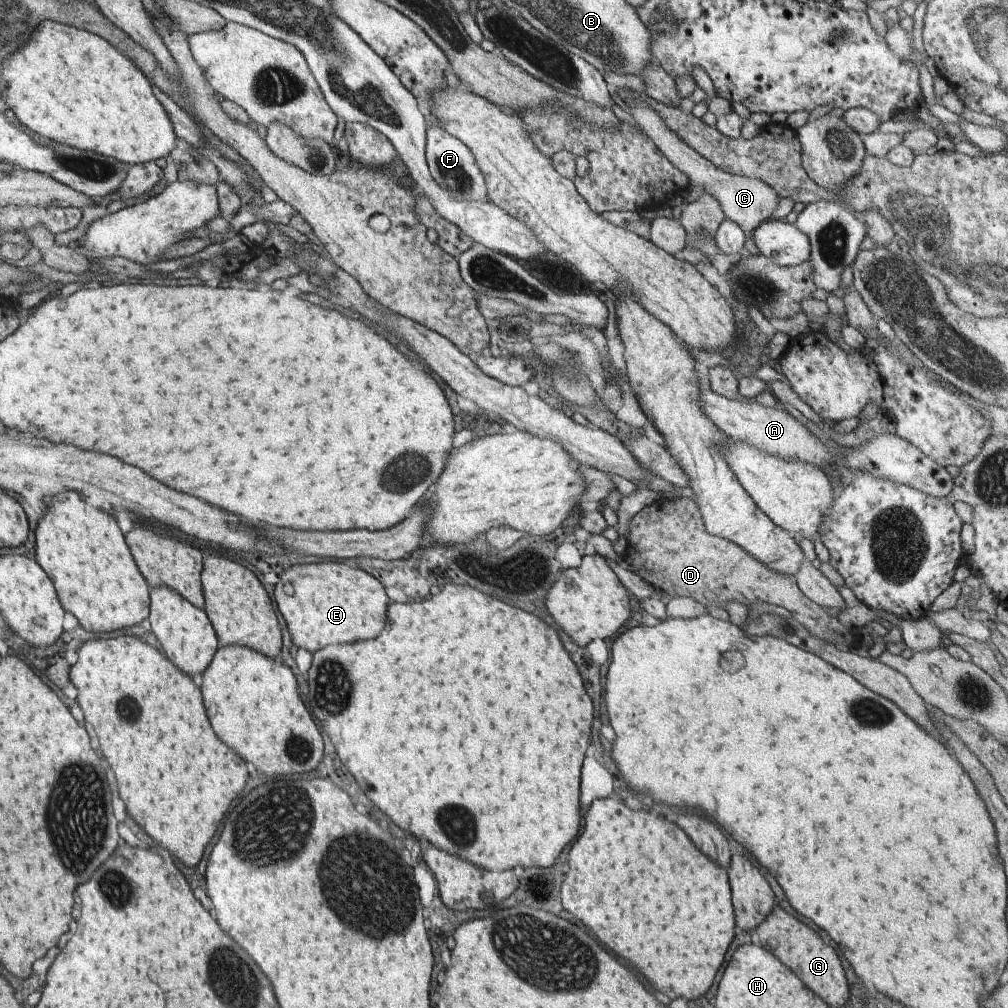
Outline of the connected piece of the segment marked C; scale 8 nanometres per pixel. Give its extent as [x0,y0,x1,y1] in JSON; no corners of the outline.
[626,101,780,236]

